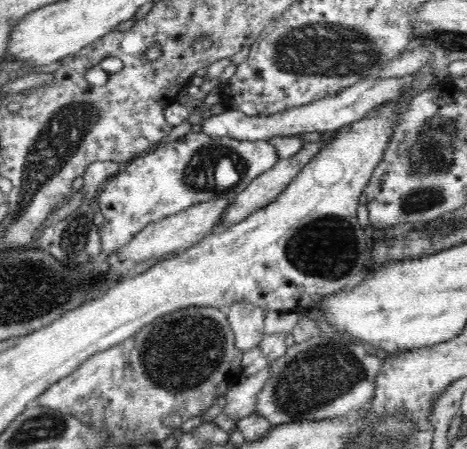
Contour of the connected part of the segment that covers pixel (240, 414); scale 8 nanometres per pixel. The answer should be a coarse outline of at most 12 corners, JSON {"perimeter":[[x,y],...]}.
{"perimeter":[[270,371],[242,376],[224,395],[223,415],[238,421],[255,412]]}

